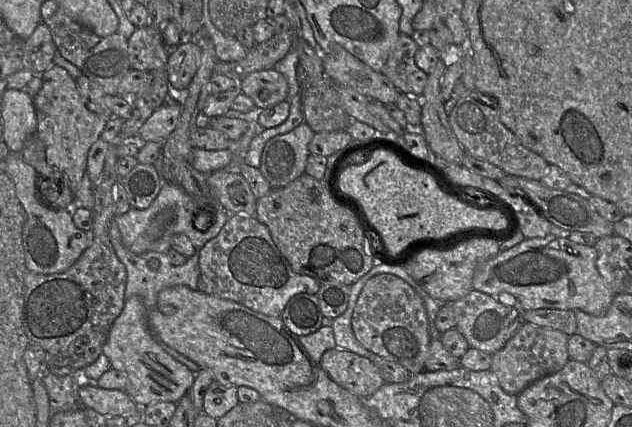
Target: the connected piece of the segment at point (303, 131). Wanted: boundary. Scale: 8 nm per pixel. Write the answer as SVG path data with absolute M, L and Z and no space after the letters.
M303 122L289 133L277 135L265 144L258 169L271 189L283 188L305 174L310 155L308 144L314 134Z

